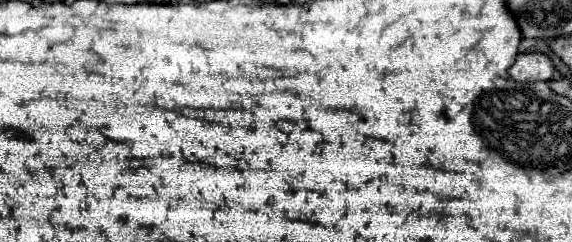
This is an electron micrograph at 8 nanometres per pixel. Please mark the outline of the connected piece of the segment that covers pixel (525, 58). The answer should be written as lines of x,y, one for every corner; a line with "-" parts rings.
520,53
510,67
510,77
520,83
550,81
554,75
554,65
544,53

